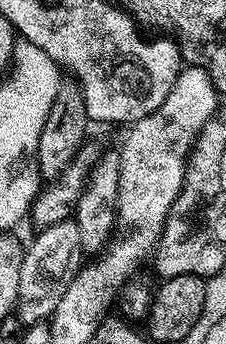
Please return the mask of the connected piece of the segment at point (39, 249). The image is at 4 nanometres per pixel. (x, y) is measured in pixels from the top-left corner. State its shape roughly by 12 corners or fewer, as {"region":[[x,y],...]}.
{"region":[[75,219],[39,229],[18,294],[44,322],[82,267]]}

